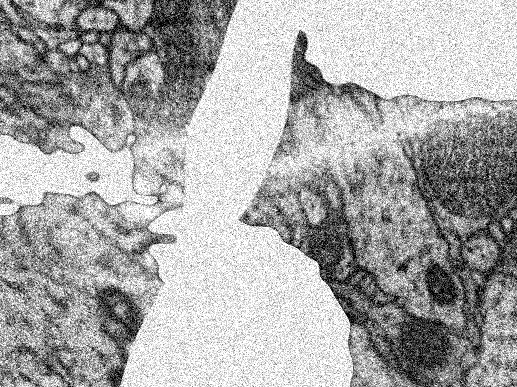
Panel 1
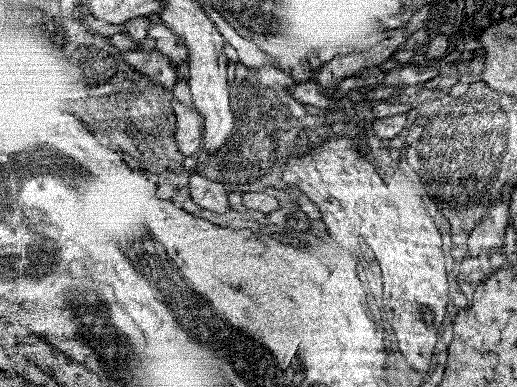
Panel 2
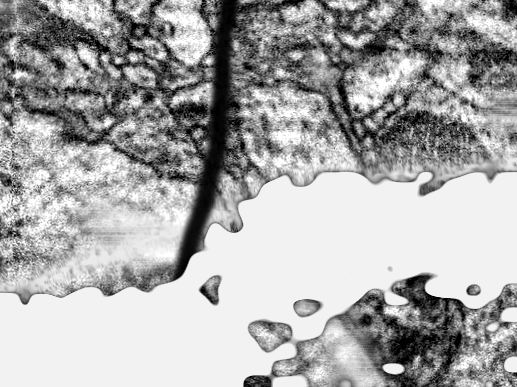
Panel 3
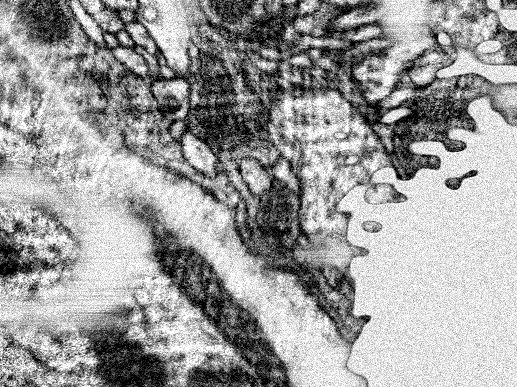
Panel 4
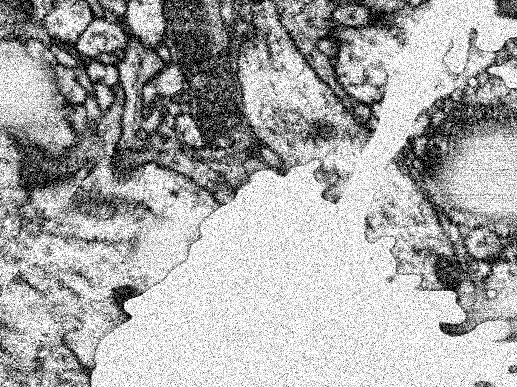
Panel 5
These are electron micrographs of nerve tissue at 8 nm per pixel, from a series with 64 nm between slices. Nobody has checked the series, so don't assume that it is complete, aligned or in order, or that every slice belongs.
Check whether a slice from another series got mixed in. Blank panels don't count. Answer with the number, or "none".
none

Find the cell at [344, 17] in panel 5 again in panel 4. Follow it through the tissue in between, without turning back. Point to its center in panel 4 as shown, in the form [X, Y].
[359, 35]

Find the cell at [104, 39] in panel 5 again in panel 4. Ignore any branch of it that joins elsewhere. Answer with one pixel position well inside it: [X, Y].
[138, 35]

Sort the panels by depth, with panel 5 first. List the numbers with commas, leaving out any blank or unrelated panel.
5, 1, 3, 4, 2

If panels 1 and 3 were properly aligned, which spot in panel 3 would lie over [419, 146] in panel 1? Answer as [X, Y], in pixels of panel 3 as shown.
[367, 143]

